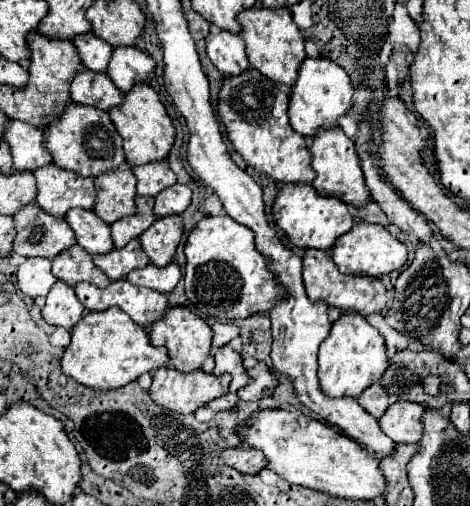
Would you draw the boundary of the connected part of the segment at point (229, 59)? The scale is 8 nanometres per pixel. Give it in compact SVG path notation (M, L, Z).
M210 31L206 37L206 53L222 75L238 75L250 65L242 37L230 31Z

